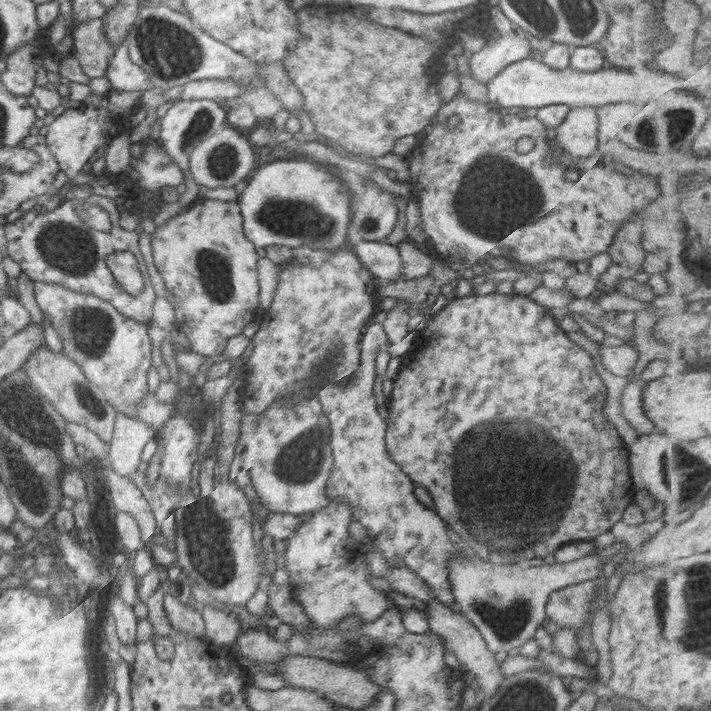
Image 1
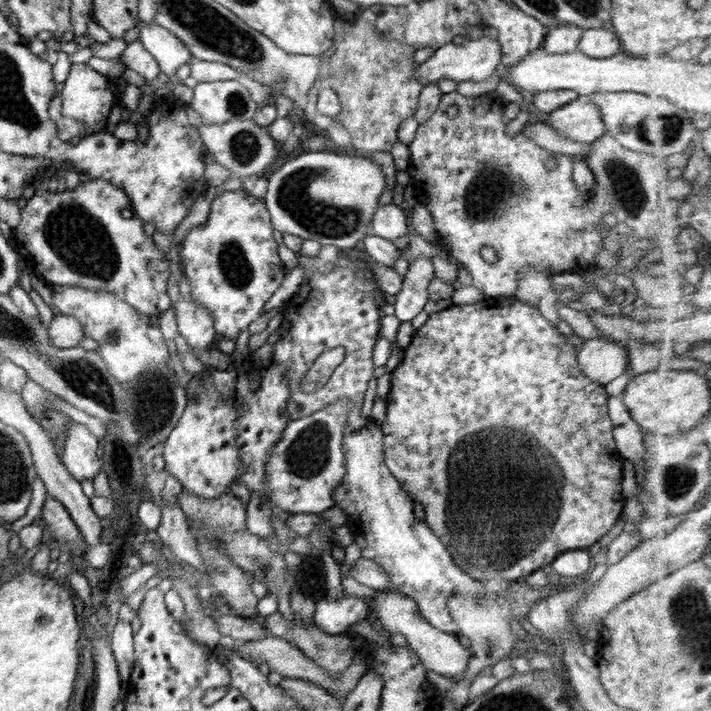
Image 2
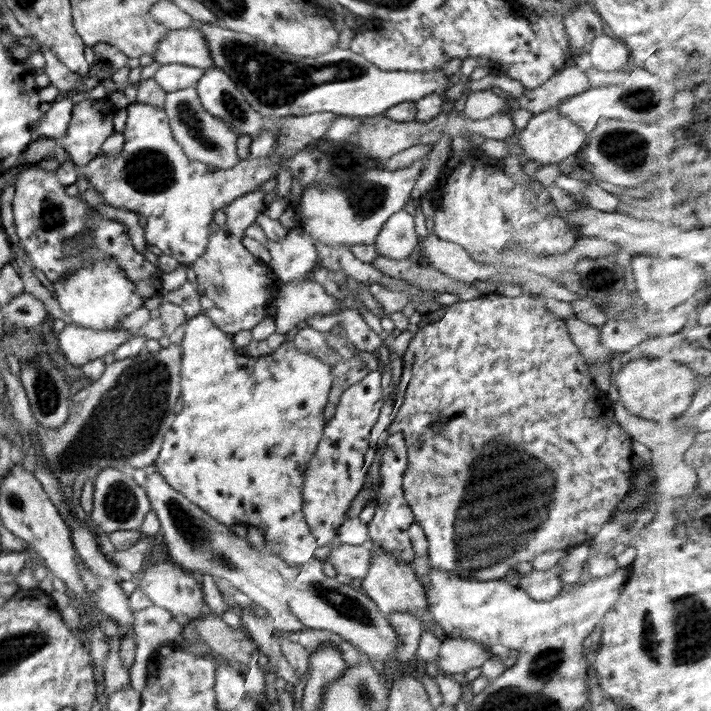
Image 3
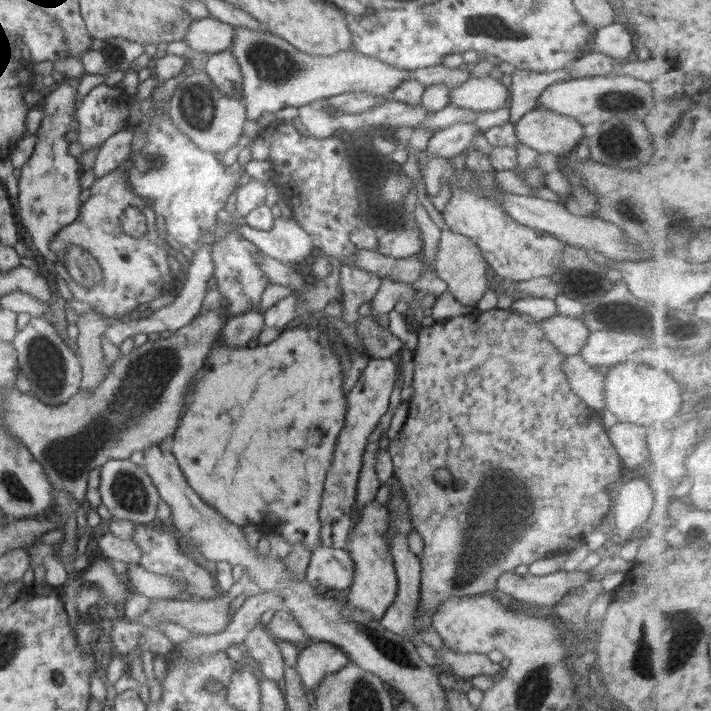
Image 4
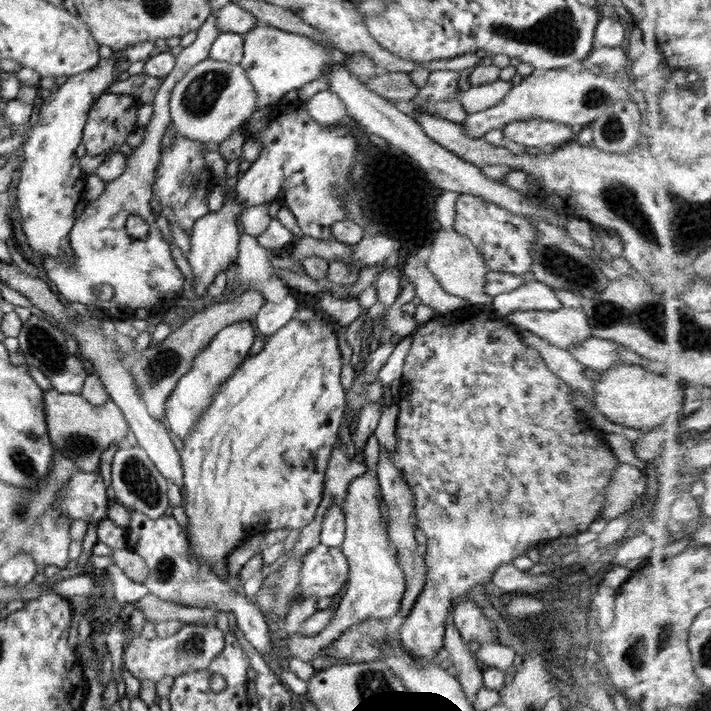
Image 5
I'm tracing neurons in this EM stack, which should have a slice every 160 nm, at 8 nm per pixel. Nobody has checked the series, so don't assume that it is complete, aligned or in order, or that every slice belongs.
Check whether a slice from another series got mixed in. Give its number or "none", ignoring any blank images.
none

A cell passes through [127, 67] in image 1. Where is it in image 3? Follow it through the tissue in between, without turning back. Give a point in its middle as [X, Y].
[189, 47]

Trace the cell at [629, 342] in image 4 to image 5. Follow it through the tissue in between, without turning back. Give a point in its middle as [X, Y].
[596, 355]

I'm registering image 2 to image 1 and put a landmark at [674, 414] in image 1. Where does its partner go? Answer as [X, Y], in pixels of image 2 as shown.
[662, 414]

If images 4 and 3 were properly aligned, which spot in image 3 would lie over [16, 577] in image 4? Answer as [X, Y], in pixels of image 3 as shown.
[10, 586]

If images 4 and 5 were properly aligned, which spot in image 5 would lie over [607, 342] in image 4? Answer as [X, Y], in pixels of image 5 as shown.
[616, 347]

